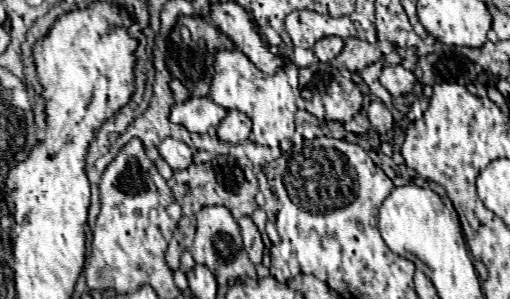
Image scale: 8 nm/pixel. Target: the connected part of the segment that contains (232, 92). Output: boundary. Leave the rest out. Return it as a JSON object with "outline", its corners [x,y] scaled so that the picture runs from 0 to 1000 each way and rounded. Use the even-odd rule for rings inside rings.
{"outline":[[[427,171],[424,177],[424,258],[416,271],[412,331],[439,365],[467,365],[494,398],[494,452],[490,465],[510,485],[545,492],[557,465],[573,465],[576,452],[576,378],[580,378],[580,324],[565,278],[565,258],[553,231],[537,251],[518,251],[475,171]]]}

